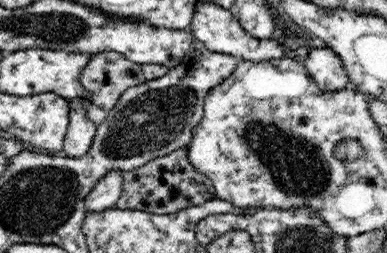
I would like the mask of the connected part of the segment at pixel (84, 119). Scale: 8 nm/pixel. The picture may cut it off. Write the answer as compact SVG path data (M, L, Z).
M74 97L69 100L70 123L63 141L62 153L66 158L79 158L88 153L95 139L97 125L86 110L86 100Z

